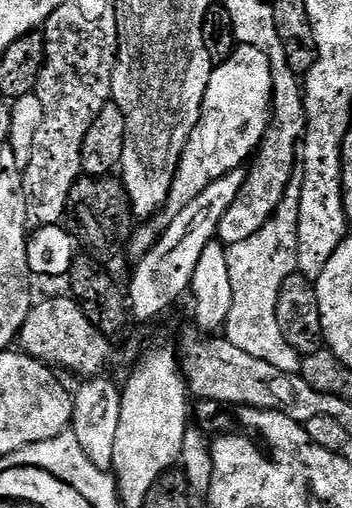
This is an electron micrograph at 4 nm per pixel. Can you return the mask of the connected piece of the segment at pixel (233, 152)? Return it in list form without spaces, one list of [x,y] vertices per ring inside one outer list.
[[[237,44],[230,59],[219,62],[210,75],[200,122],[182,151],[167,208],[178,214],[212,183],[241,168],[259,150],[272,122],[272,64],[258,47]]]

